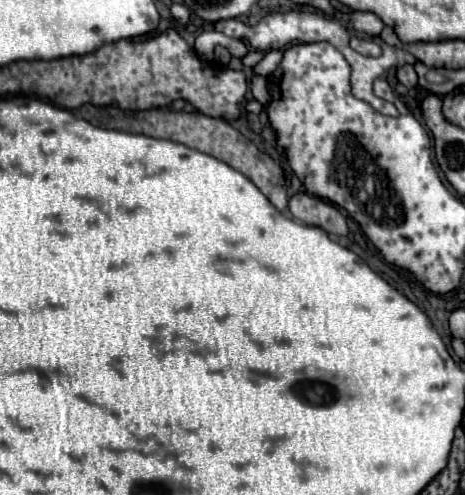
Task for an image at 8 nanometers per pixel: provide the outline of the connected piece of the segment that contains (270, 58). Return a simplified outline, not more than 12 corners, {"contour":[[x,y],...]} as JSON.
{"contour":[[281,50],[269,52],[253,66],[253,72],[267,76],[283,58]]}

